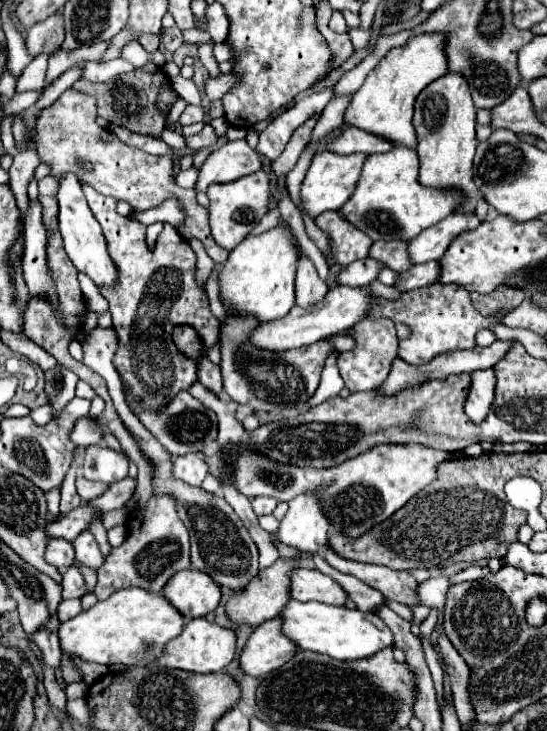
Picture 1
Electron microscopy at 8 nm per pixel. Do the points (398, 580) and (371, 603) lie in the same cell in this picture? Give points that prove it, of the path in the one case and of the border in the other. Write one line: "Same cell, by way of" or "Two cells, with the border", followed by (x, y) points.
Two cells, with the border (324, 559), (331, 567), (334, 567), (334, 570), (340, 571), (345, 575), (352, 575), (369, 585), (369, 587), (380, 591), (386, 597), (386, 600)

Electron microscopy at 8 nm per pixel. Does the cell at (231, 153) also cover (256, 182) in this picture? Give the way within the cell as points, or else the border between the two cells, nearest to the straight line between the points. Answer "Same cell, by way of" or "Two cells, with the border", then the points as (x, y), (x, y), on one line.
Two cells, with the border (207, 194), (209, 187), (214, 184), (232, 183), (237, 179), (241, 179), (241, 177), (246, 177), (251, 175), (251, 173), (262, 170)

